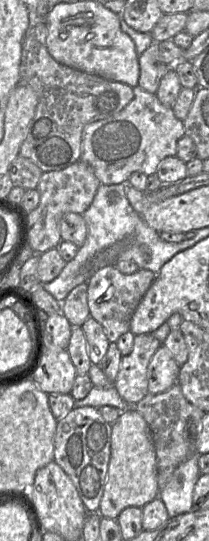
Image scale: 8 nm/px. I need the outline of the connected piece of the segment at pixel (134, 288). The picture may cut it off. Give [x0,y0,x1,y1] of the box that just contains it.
[88,265,156,343]

